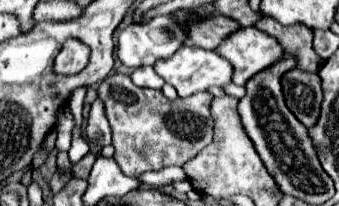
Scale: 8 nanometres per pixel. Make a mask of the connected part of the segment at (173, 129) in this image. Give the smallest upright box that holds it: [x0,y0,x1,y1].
[98,74,212,176]

